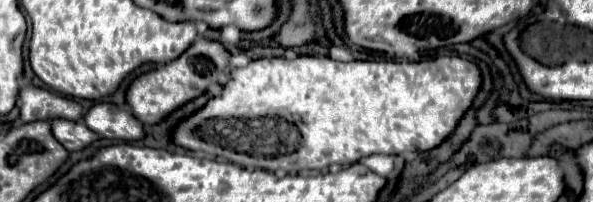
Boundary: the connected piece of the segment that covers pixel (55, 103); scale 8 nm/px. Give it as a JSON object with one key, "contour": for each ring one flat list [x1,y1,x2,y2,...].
{"contour":[[23,87,19,93,19,105,21,105,19,123,53,121,53,119,81,121,85,115,85,109,79,103,59,93,37,87]]}

